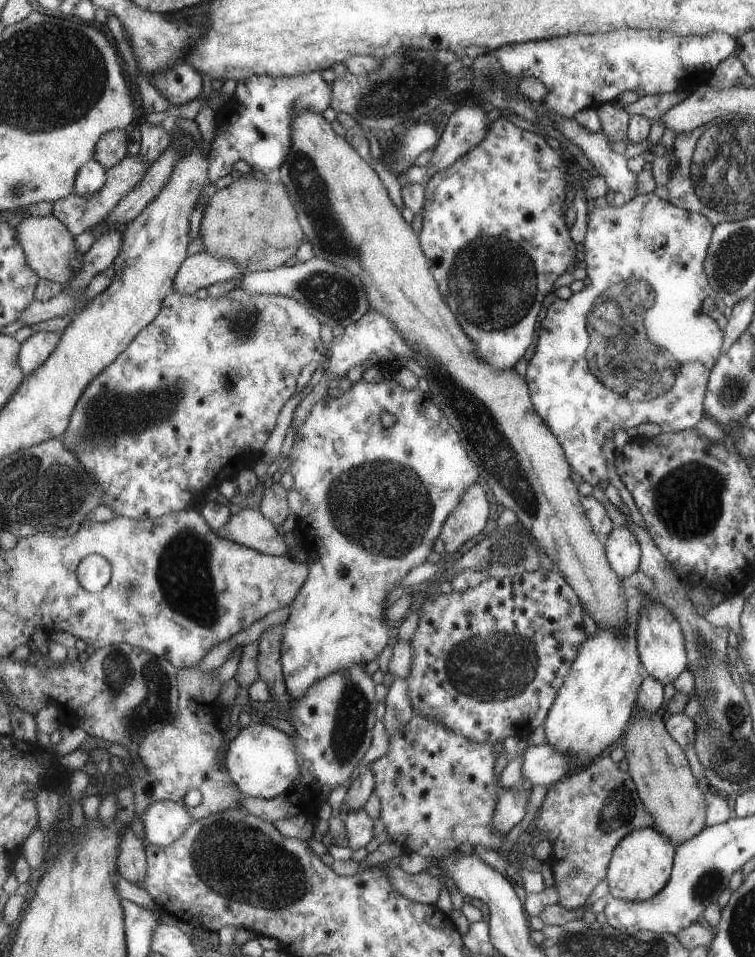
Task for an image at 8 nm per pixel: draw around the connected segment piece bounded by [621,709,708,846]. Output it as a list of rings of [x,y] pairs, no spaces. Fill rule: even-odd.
[[[633,709],[622,734],[621,746],[639,799],[655,819],[652,826],[677,846],[705,828],[708,798],[701,794],[683,750],[671,739],[663,723],[660,713],[648,715]]]

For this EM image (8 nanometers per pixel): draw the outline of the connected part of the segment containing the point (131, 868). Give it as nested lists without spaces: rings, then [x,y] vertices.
[[[127,824],[127,830],[120,842],[120,854],[117,857],[119,873],[131,883],[142,880],[145,872],[144,840],[141,840]]]

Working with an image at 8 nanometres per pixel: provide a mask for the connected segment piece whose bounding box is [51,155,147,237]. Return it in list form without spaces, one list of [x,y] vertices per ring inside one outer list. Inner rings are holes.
[[[139,156],[125,157],[118,165],[112,166],[107,171],[107,182],[101,187],[99,192],[88,195],[69,194],[65,198],[59,199],[53,205],[51,214],[55,215],[61,222],[64,222],[73,236],[79,236],[85,231],[89,231],[99,226],[103,221],[108,220],[109,213],[113,212],[119,204],[122,204],[127,198],[130,190],[137,184],[137,181],[143,176],[147,163]]]

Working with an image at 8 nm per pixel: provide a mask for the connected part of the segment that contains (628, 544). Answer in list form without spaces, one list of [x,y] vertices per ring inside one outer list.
[[[614,527],[605,536],[604,551],[609,566],[622,578],[638,570],[640,546],[627,527]]]

